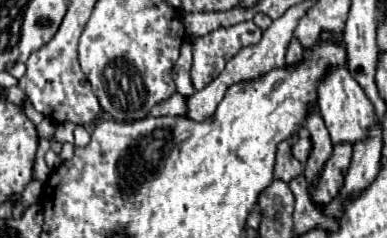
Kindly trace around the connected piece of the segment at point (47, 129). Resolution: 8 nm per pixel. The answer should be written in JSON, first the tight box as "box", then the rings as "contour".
{"box":[36,118,56,140],"contour":[[[45,118],[36,128],[40,138],[49,140],[52,139],[56,130],[54,122],[49,118]]]}

